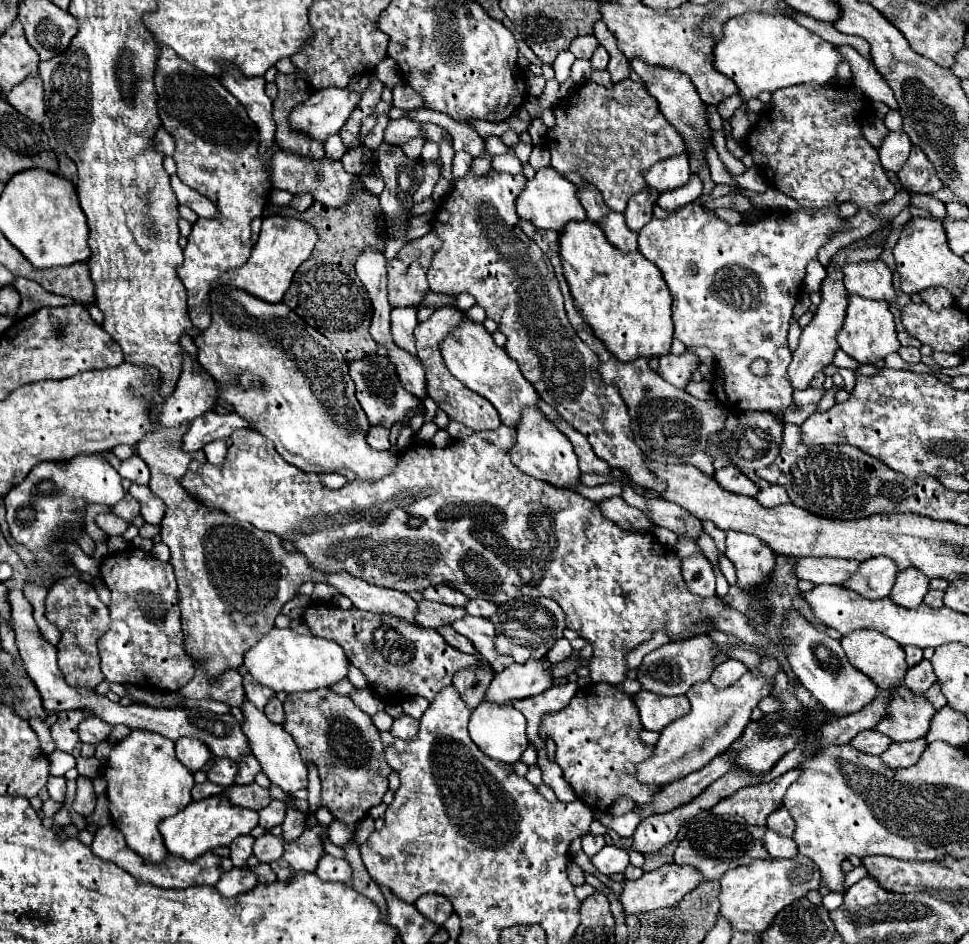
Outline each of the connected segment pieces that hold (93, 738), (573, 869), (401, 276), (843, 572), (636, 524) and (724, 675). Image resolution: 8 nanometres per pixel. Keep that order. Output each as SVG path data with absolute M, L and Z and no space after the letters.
M92 716L88 719L83 719L78 726L79 739L83 743L91 743L97 745L104 741L110 734L113 726L100 718Z
M569 863L567 875L569 875L569 881L571 881L573 885L583 885L583 883L585 883L585 873L583 873L583 869L581 869L577 863Z
M429 231L425 237L419 237L403 245L397 257L389 261L389 303L391 307L419 307L419 301L423 299L425 291L429 291L429 283L425 275L427 267L431 265L431 259L439 247L441 247L441 239L435 235L435 231Z
M795 557L793 575L797 579L811 581L813 585L841 585L859 567L859 561L835 559L835 557Z
M611 497L611 499L603 499L599 503L601 515L611 519L613 523L617 523L619 527L627 529L627 531L651 531L653 525L649 523L649 519L635 507L627 505L621 497Z
M727 659L725 663L717 665L715 673L711 675L711 683L713 683L713 687L719 687L719 689L729 687L729 685L733 685L745 671L747 671L747 667L743 667L743 663L739 663L737 659Z

